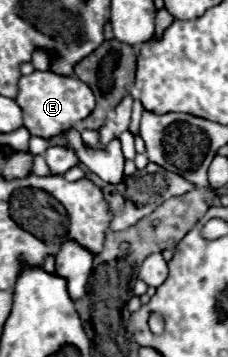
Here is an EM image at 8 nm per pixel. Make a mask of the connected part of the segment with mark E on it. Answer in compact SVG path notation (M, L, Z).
M38 70L20 78L16 102L22 108L24 126L30 130L32 136L40 138L60 136L76 122L84 120L96 106L94 92L90 90L88 84L84 84L76 76L60 76L56 72L38 72Z

